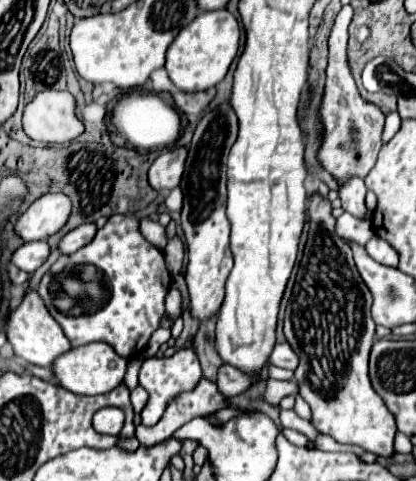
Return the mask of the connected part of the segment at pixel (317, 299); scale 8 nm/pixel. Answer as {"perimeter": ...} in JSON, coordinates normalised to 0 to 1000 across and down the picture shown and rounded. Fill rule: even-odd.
{"perimeter":[[[748,401],[738,451],[743,451],[738,509],[714,563],[704,617],[695,622],[685,642],[685,701],[724,751],[719,763],[709,767],[719,817],[748,846],[748,879],[757,884],[762,896],[772,896],[776,904],[796,904],[815,921],[863,925],[901,946],[935,950],[945,942],[945,909],[954,896],[950,871],[887,792],[887,730],[901,709],[901,672],[887,651],[892,609],[858,568],[839,505],[825,501],[805,480],[796,422],[767,401]]]}

